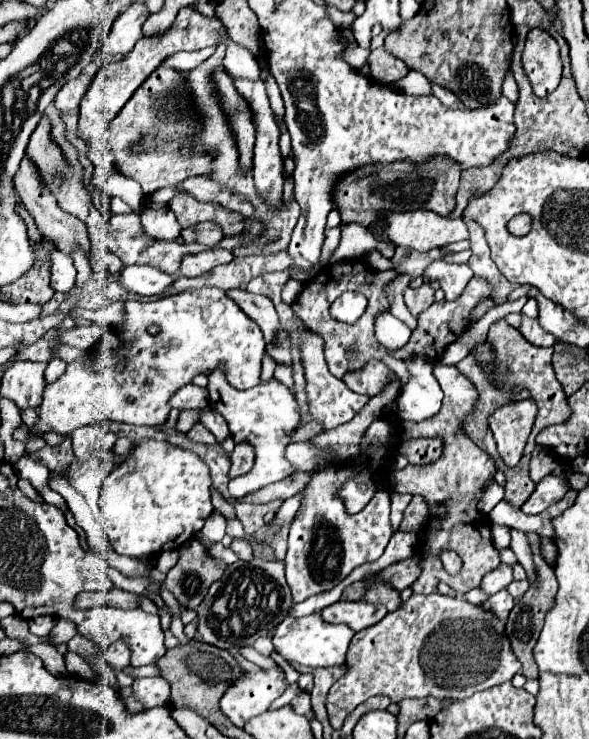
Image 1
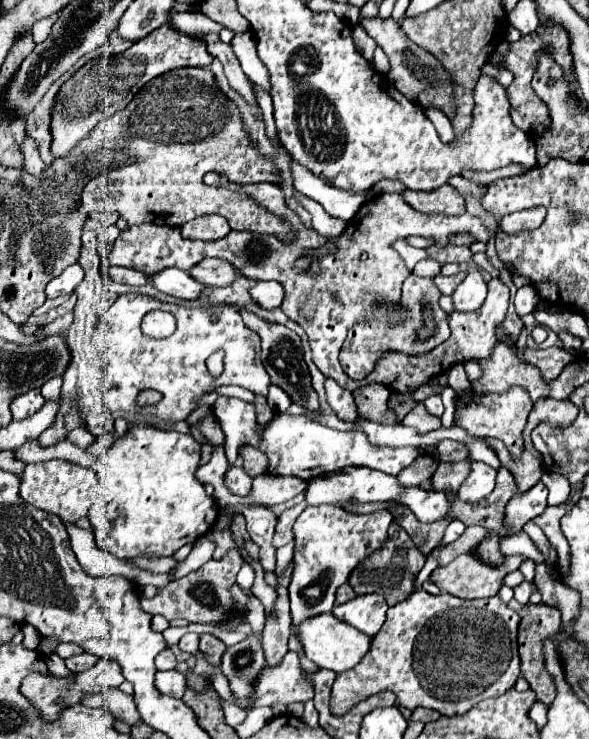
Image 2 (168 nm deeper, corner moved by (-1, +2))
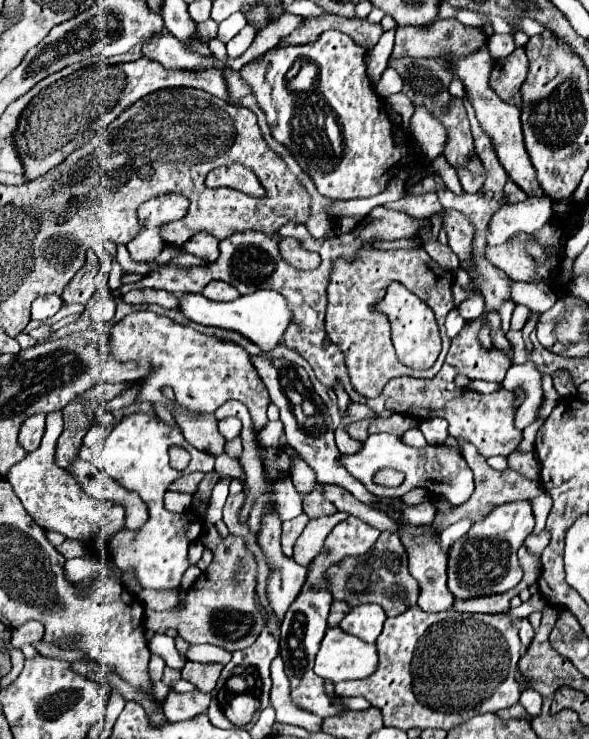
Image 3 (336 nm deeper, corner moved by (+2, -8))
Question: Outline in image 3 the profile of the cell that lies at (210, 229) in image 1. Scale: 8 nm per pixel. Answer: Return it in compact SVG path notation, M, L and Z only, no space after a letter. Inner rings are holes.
M198 233L190 241L184 243L184 249L196 257L202 257L206 261L216 261L218 259L218 239L208 235L208 233Z

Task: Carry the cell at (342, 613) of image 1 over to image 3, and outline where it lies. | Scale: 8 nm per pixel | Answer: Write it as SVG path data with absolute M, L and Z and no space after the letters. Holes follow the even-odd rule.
M358 605L340 621L340 629L362 641L374 643L382 631L384 619L386 615L380 605Z

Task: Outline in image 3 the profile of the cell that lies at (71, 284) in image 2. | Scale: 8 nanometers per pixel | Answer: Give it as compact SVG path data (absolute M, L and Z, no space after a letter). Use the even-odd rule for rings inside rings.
M44 295L44 297L38 297L38 299L32 303L30 319L32 319L32 321L46 321L46 319L52 317L60 307L62 307L60 295Z

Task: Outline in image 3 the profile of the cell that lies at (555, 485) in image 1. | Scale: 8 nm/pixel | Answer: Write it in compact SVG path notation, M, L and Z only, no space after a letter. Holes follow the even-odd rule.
M528 501L506 503L490 511L484 521L474 523L466 535L462 535L448 549L448 589L456 599L476 599L484 595L496 595L510 591L522 579L522 567L516 551L534 529L534 515Z

